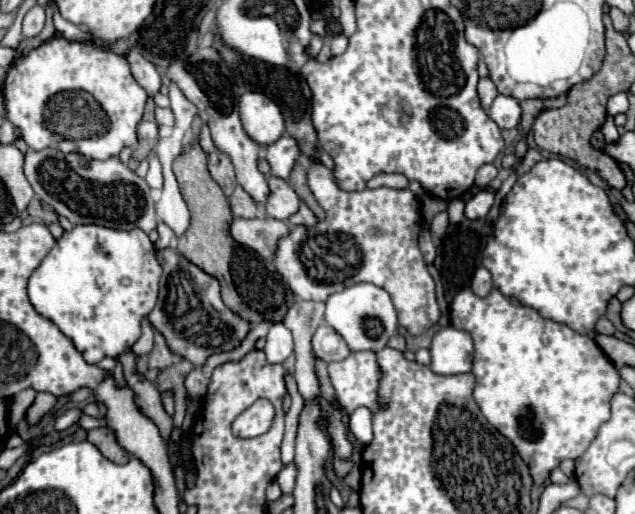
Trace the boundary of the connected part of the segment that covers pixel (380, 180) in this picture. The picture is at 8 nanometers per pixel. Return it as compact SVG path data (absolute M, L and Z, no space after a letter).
M377 174L367 182L367 186L369 188L387 186L387 188L395 188L395 190L405 190L405 188L409 188L409 180L403 174Z

